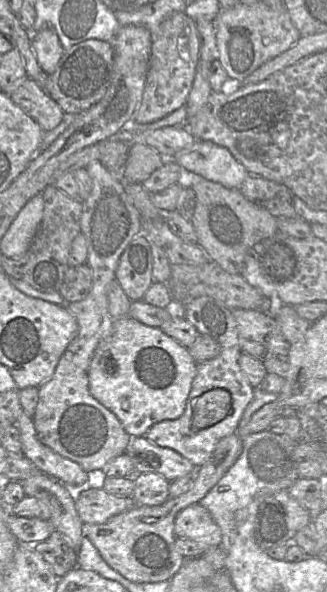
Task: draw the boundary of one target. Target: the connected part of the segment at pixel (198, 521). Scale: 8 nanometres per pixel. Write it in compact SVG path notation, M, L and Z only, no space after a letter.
M194 503L180 511L175 519L177 538L190 539L207 548L219 547L222 533L210 512L200 503Z

